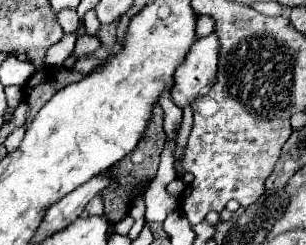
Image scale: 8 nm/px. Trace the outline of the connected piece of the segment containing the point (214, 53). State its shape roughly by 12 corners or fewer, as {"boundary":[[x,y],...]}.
{"boundary":[[201,37],[177,71],[171,99],[181,109],[217,81],[221,43]]}

